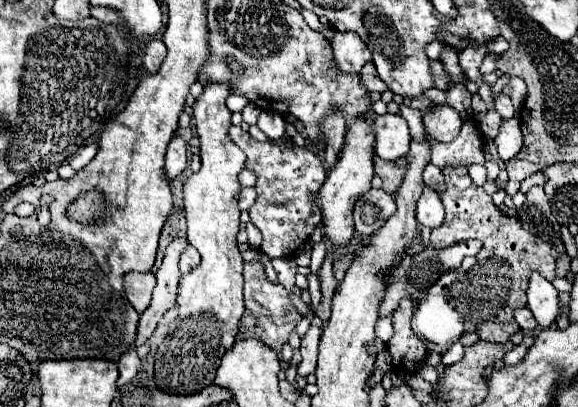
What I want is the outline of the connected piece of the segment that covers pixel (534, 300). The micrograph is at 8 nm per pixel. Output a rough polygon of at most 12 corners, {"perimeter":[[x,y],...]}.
{"perimeter":[[539,272],[529,276],[527,308],[541,328],[561,312],[557,290]]}

